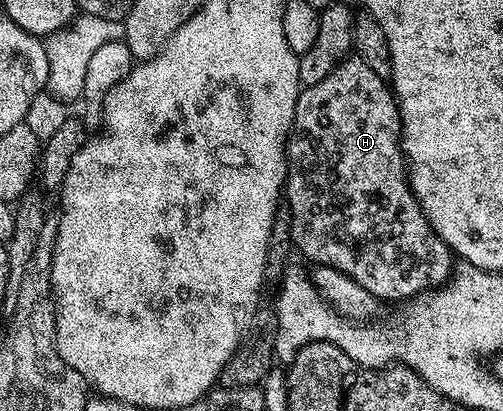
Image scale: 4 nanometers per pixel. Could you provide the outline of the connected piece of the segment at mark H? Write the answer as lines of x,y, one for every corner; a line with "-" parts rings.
347,57
340,63
337,68
331,73
327,73
327,77
323,77
323,81
319,81
319,85
314,87
302,87
301,95
297,98
297,104
295,105
295,117
293,118
293,134
289,140
289,146
287,148
287,154
289,157
289,176
285,178
285,189
283,192
284,198
287,200
287,204
290,207
290,211
293,214
293,245
298,252
300,250
307,258
310,259
310,264
320,265
322,267
333,267
336,271
342,271
347,277
351,277
359,285
363,285
363,289
370,291
374,299
378,301
384,301
384,299
397,299
396,301
408,301
415,295
420,295
430,285
441,285
448,280
454,266
455,259
449,250
449,246
441,240
437,234
431,229
431,225
427,221
427,217
421,212
421,206
417,204
417,199
413,195
413,190
409,188
409,180
407,178
407,164
405,162
404,154
401,150
401,110
397,108
397,96
393,94
392,86
387,84
386,76
375,73
375,69
371,69
371,65
367,65
367,61
358,59
356,57

